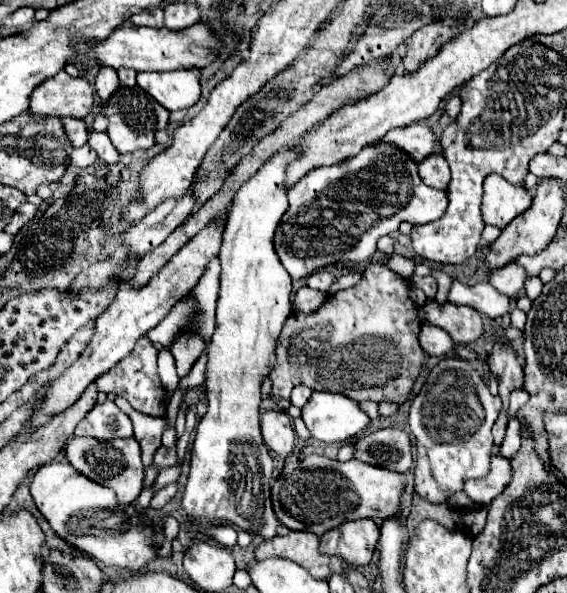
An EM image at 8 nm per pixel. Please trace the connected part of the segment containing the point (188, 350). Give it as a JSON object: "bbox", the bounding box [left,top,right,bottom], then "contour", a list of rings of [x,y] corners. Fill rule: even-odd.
{"bbox":[170,336,206,376],"contour":[[[188,336],[186,340],[178,340],[178,344],[174,344],[174,348],[170,348],[170,352],[172,352],[174,360],[176,360],[178,376],[188,374],[188,370],[196,362],[196,358],[202,354],[204,346],[206,346],[206,342],[198,340],[198,336]]]}

